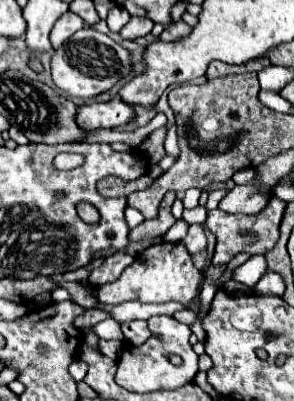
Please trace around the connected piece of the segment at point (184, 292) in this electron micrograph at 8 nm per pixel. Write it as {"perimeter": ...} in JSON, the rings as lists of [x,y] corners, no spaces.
{"perimeter":[[[163,242],[147,248],[135,258],[131,266],[125,268],[121,278],[111,284],[99,286],[99,302],[121,304],[127,300],[139,302],[179,302],[187,306],[197,296],[197,286],[201,282],[201,272],[193,266],[191,254],[181,242]]]}

